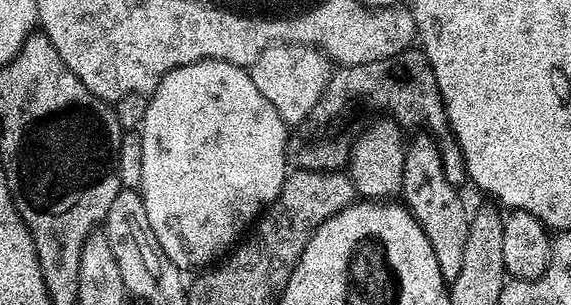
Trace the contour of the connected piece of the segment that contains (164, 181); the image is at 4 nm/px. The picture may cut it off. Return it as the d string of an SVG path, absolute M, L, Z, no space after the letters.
M204 59L177 67L163 77L163 81L157 86L156 91L148 96L148 101L147 113L139 128L143 145L143 177L139 194L147 209L147 221L151 221L151 233L155 233L163 253L167 253L167 257L173 264L182 269L188 269L188 267L201 269L220 260L246 234L247 228L260 216L261 212L275 201L287 174L285 146L289 140L289 131L287 125L279 117L279 113L275 113L275 105L271 105L271 101L267 101L267 97L263 97L263 93L259 93L259 89L255 89L255 81L249 75L248 70L218 59Z

